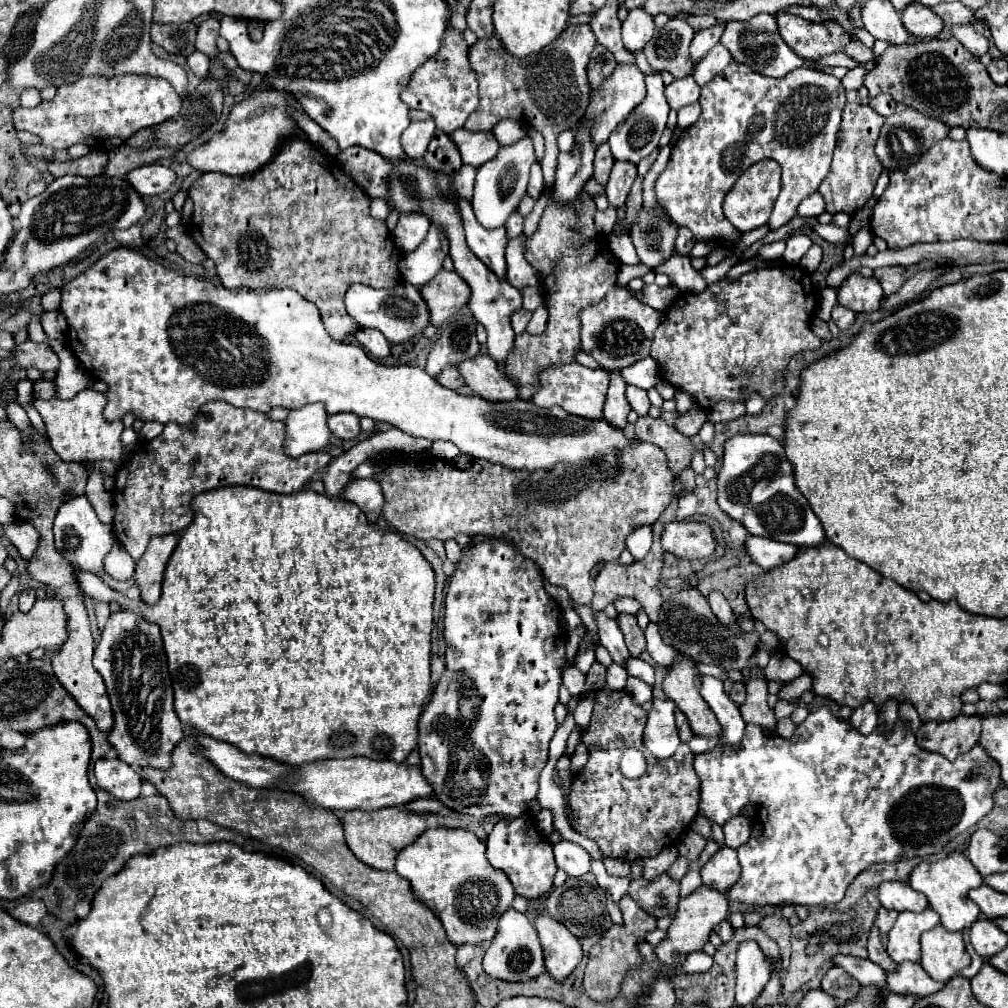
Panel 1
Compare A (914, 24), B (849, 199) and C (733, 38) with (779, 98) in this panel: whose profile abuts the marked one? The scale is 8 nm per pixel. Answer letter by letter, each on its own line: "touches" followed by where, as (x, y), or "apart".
A: apart
B: touches (834, 148)
C: touches (763, 73)

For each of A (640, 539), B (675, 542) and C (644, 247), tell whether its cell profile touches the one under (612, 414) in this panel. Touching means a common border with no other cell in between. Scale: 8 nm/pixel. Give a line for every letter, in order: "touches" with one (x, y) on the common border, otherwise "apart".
A: apart
B: apart
C: apart

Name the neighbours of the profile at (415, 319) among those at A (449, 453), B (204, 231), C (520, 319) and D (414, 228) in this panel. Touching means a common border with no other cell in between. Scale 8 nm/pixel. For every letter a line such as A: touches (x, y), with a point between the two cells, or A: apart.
A: apart
B: touches (370, 287)
C: apart
D: apart

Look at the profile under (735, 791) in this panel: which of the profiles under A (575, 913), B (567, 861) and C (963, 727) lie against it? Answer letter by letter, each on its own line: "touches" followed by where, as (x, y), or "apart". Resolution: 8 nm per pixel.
A: apart
B: apart
C: touches (938, 752)

